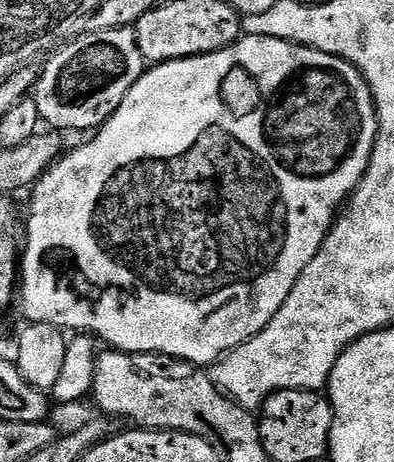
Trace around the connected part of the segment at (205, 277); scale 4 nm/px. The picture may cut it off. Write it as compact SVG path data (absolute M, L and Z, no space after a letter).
M243 36L235 45L221 49L215 53L202 53L198 57L184 57L175 61L165 61L147 68L142 78L128 91L124 103L111 117L102 124L102 128L93 134L94 137L87 145L79 149L71 148L51 169L43 173L42 178L33 186L30 197L30 214L24 217L24 248L20 253L20 305L30 313L110 313L110 342L119 353L139 355L138 353L163 353L166 357L179 357L182 361L191 361L194 367L213 366L222 360L227 353L240 348L248 339L252 339L260 331L268 327L268 323L284 307L292 287L296 287L296 279L312 263L312 259L320 251L330 234L331 226L339 216L340 210L347 204L348 198L358 188L366 176L374 144L378 141L378 106L374 104L374 95L366 76L358 66L346 61L343 57L332 55L328 51L314 49L310 45L297 45L275 37Z

